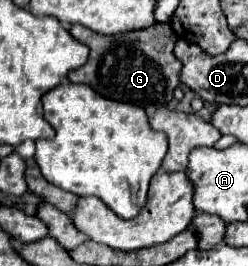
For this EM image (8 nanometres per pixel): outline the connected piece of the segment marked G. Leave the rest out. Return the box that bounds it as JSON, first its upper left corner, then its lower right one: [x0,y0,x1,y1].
[68,24,182,108]

